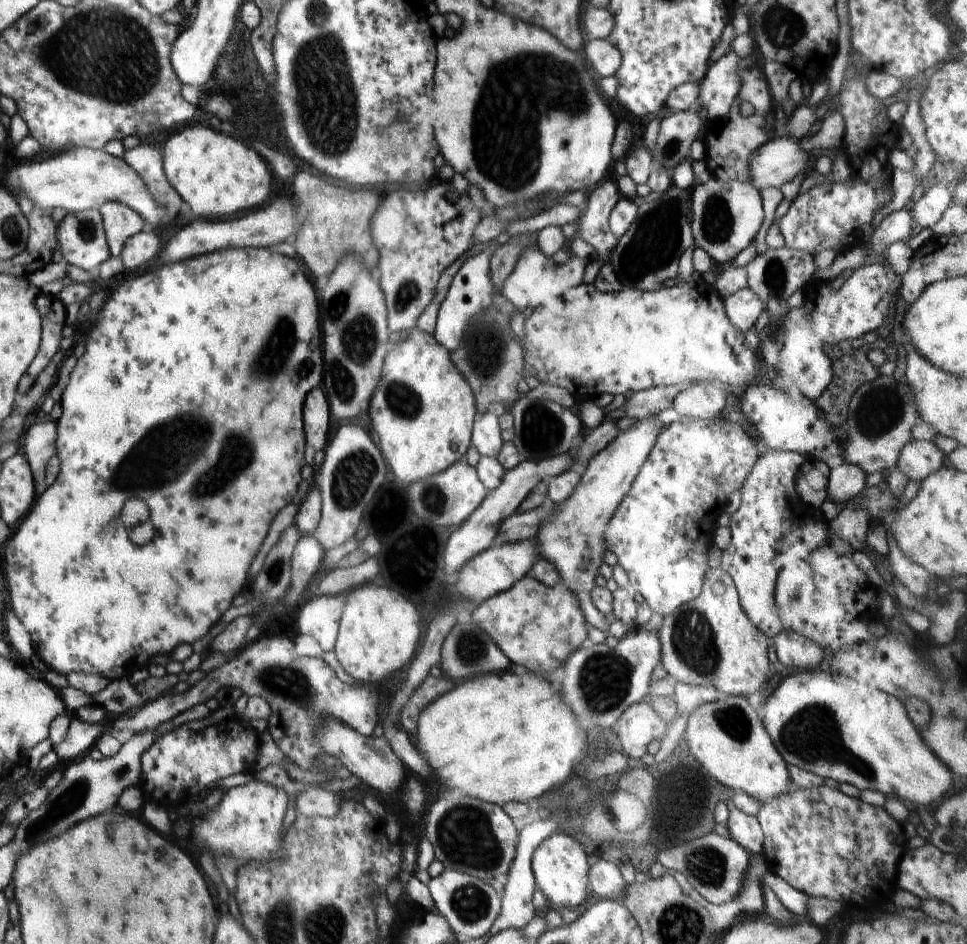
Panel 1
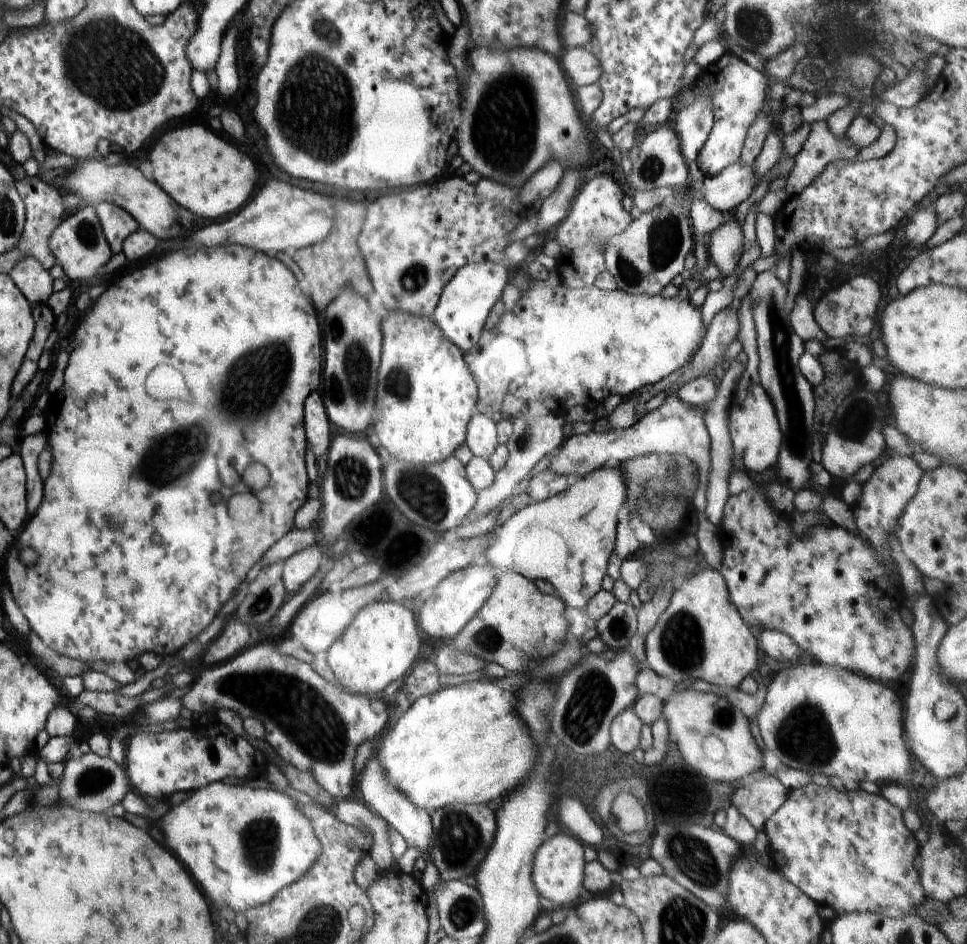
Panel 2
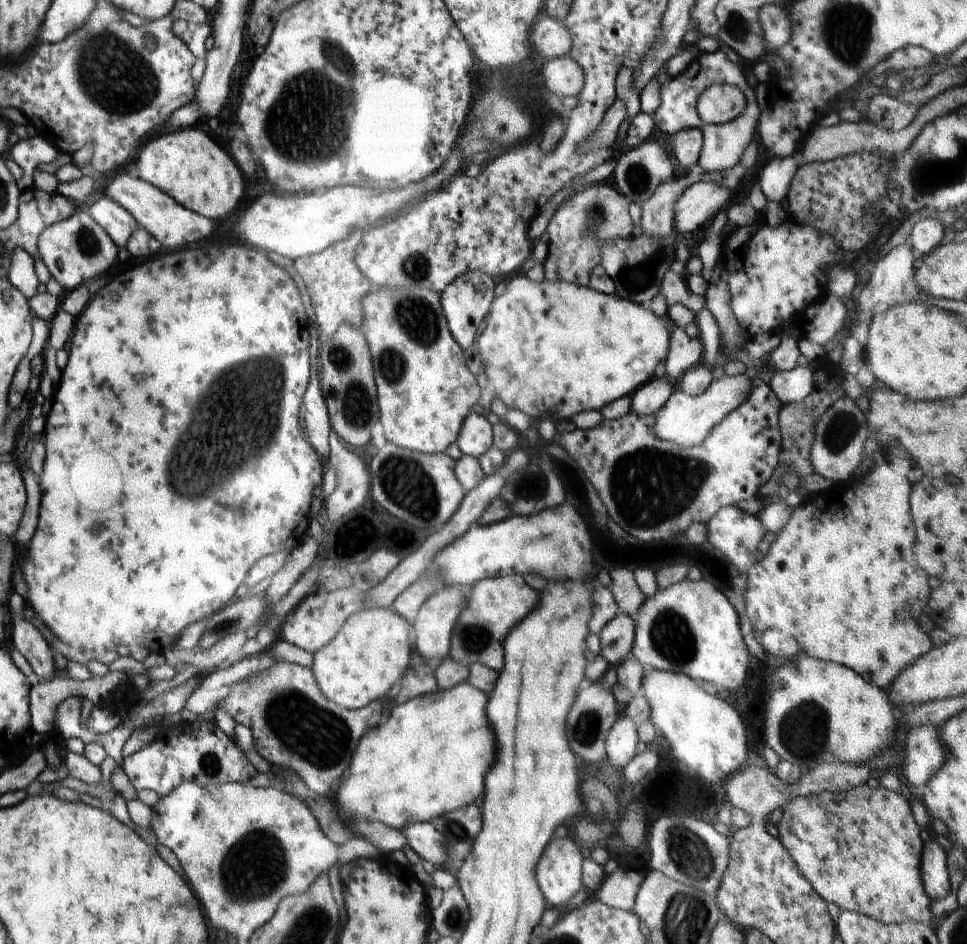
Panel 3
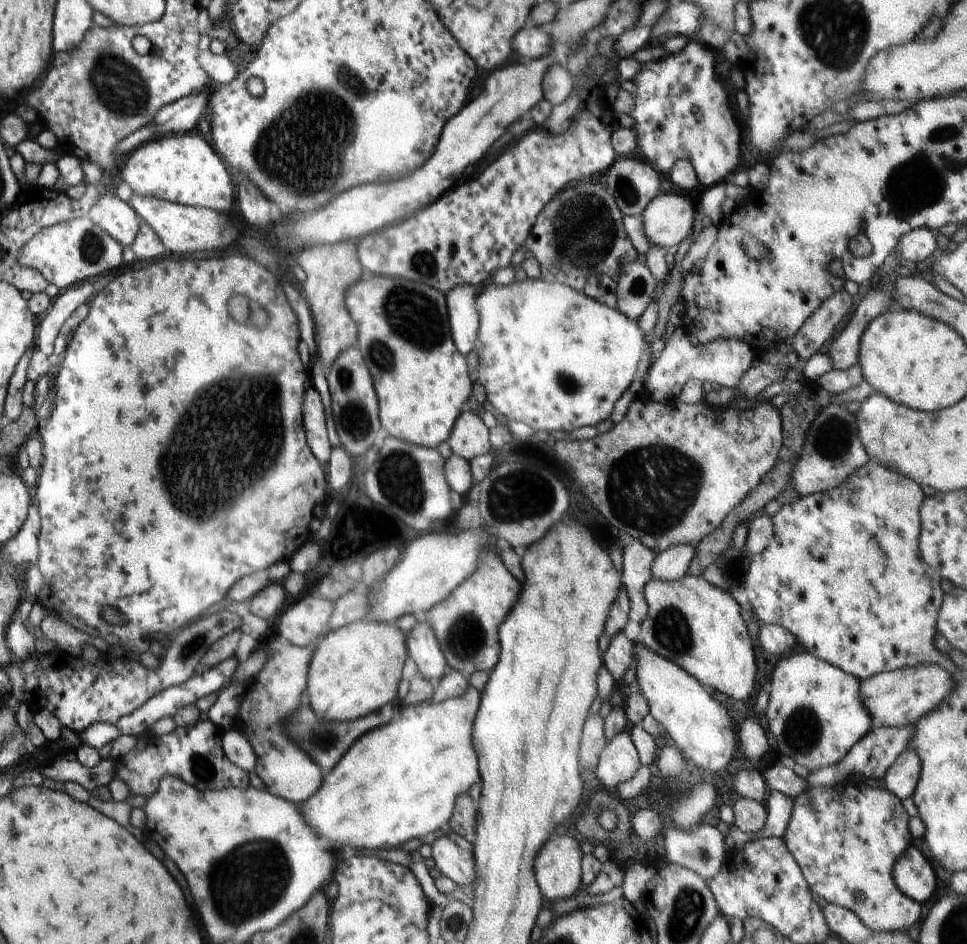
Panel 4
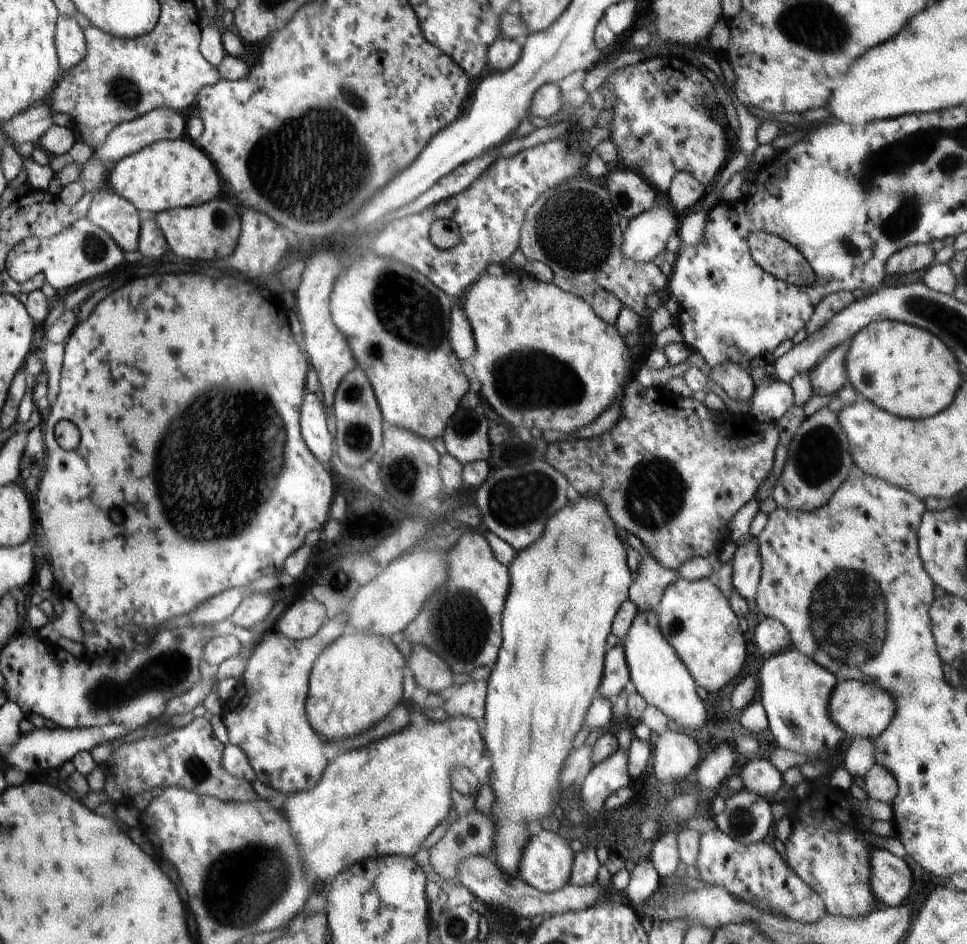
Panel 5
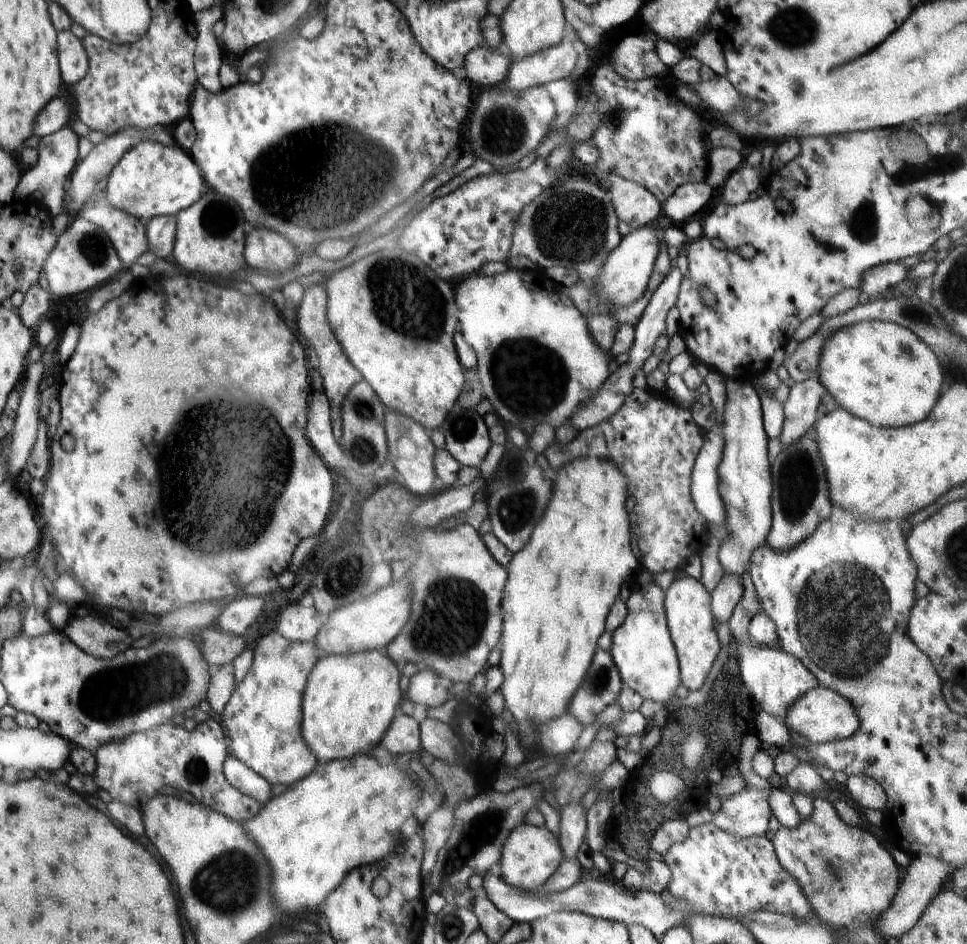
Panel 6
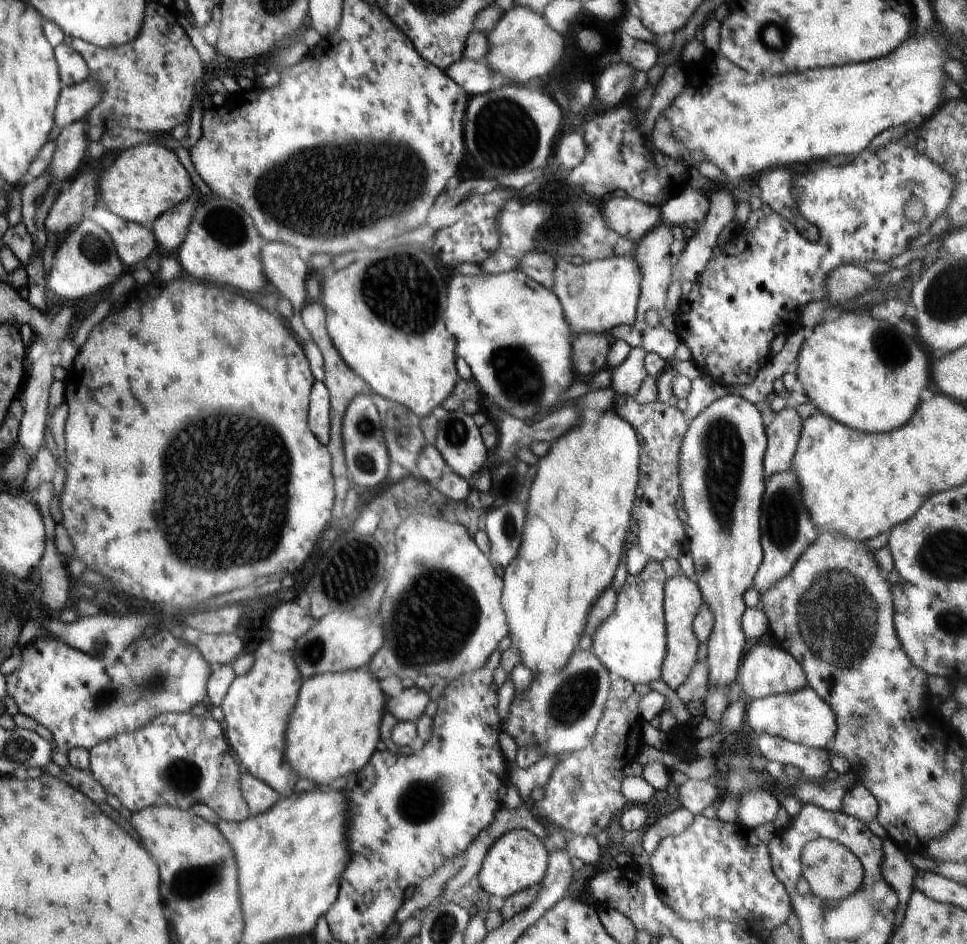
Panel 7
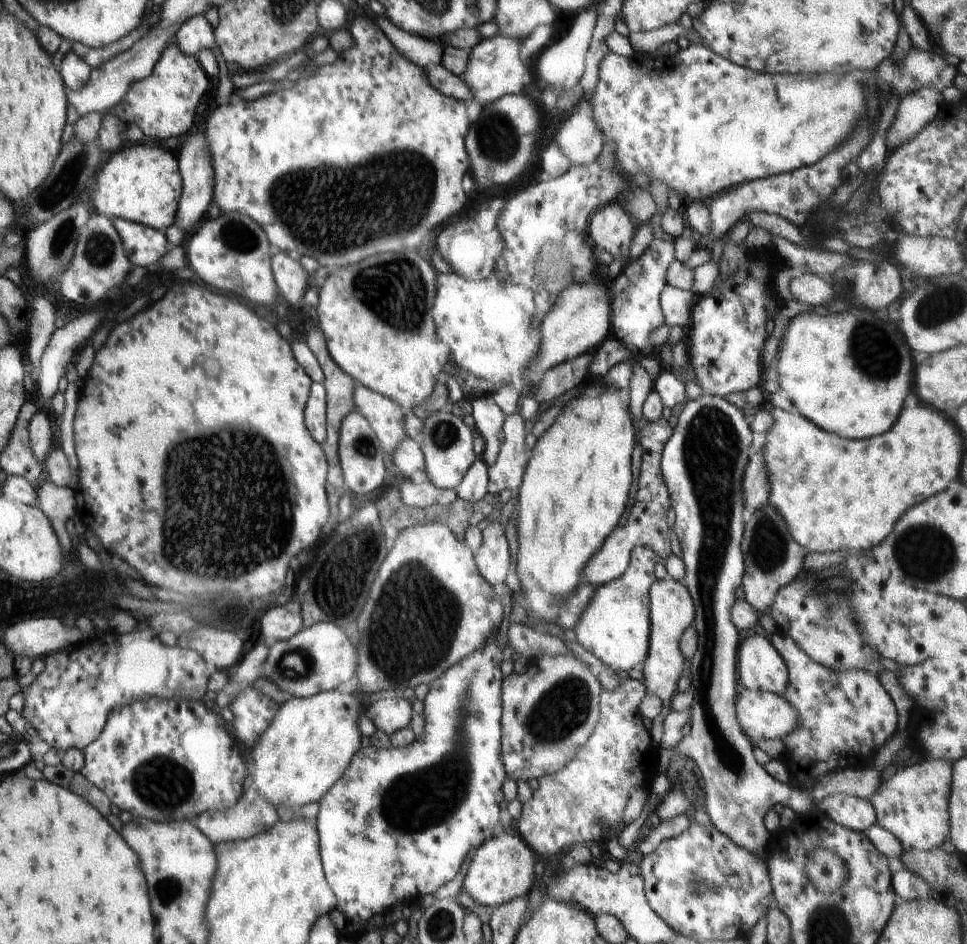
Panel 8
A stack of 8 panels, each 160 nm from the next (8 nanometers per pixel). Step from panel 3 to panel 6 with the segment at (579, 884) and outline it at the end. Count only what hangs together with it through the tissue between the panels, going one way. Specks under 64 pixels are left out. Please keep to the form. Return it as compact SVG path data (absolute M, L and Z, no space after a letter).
M520 824L506 838L500 856L499 875L506 884L523 891L536 891L554 874L564 860L560 840L546 827Z

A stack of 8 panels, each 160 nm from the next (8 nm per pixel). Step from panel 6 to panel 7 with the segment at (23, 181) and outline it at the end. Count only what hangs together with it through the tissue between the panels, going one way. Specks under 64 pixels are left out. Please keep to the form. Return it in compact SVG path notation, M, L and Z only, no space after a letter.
M76 121L59 131L52 157L52 174L55 178L67 181L79 172L80 162L90 143L88 129L85 122Z

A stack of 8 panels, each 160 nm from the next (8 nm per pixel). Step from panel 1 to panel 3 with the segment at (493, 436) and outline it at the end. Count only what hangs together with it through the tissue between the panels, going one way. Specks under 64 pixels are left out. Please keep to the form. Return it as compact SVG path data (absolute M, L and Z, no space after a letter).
M470 411L463 420L457 443L463 455L479 459L493 446L493 426L486 417Z

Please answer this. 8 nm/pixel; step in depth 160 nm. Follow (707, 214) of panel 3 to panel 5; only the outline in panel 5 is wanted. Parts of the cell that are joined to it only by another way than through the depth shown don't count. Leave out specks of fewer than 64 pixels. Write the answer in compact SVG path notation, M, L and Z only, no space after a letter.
M655 205L631 219L623 232L622 254L634 262L651 262L666 249L670 236L678 232L677 212Z

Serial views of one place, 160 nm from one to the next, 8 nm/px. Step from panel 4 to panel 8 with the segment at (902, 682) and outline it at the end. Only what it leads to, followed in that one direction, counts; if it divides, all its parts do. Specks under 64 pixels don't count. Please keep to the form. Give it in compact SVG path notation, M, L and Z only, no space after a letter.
M744 689L737 694L738 724L754 743L780 739L797 727L797 713L782 695Z

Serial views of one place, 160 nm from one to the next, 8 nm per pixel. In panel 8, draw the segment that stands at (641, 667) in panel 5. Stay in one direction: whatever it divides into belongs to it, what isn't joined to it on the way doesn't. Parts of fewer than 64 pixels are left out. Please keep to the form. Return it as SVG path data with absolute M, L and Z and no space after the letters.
M637 546L631 552L629 566L621 577L595 585L588 604L572 628L580 646L594 654L606 667L628 672L631 668L641 668L645 656L649 655L649 588L656 579L654 565L658 562L663 562L662 558L651 548Z

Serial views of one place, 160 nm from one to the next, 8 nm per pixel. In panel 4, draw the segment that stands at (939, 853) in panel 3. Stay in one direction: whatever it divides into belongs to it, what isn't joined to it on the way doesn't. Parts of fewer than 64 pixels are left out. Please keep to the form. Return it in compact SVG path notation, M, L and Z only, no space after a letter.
M910 844L893 866L893 881L902 894L922 905L935 891L936 874L924 854Z

